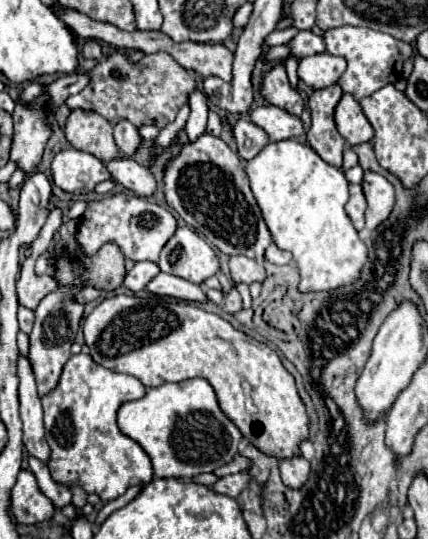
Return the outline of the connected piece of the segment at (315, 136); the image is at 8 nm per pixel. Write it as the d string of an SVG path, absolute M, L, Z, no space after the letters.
M333 84L329 88L315 90L309 96L309 108L311 108L311 128L307 130L307 144L329 164L341 166L341 154L345 140L335 128L333 110L341 98L343 90Z

